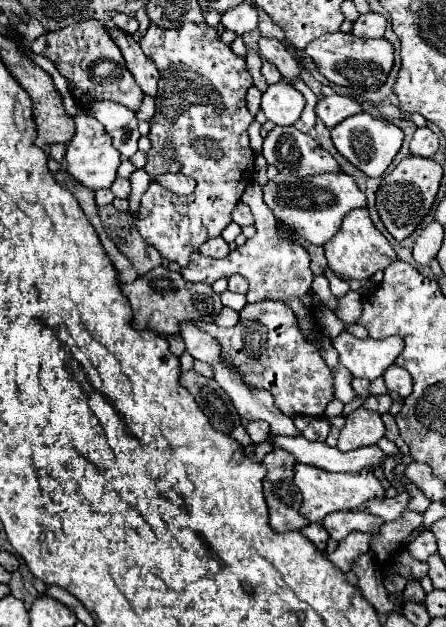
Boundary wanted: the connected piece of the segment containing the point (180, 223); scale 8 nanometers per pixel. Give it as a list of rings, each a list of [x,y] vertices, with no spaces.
[[[183,23],[179,29],[161,29],[151,25],[139,43],[143,53],[155,61],[161,73],[159,91],[155,97],[157,113],[149,121],[149,139],[153,149],[147,153],[145,171],[151,175],[151,179],[163,173],[183,173],[195,179],[197,187],[191,195],[179,197],[161,187],[157,181],[151,181],[149,189],[141,197],[141,209],[135,217],[135,225],[145,241],[151,241],[151,245],[163,257],[183,267],[189,263],[189,253],[193,253],[193,249],[199,249],[209,237],[219,237],[221,231],[231,223],[231,213],[239,203],[241,193],[253,181],[255,155],[247,135],[247,127],[253,123],[253,115],[245,103],[245,93],[253,85],[253,77],[245,69],[245,57],[235,55],[231,45],[227,45],[217,35],[217,29],[207,23]]]

